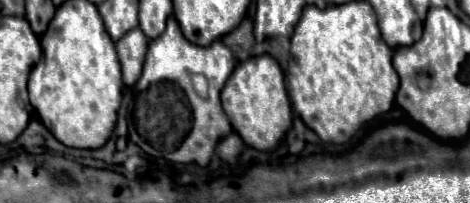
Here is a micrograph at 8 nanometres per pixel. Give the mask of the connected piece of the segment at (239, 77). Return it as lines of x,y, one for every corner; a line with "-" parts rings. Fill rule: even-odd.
270,55
250,57
239,63
222,91
222,107
234,131
244,139
244,143
260,151
268,151
276,147
274,141
280,141
284,133
292,127
293,111
284,87
284,73
278,61
-
242,125
250,125
250,127
242,127

